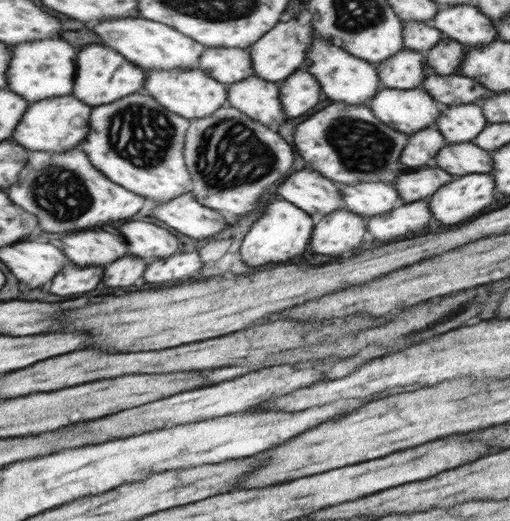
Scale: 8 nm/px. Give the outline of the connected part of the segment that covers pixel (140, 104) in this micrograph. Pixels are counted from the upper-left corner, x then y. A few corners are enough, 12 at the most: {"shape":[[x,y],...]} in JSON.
{"shape":[[148,95],[92,107],[80,145],[158,203],[186,193],[190,121]]}

